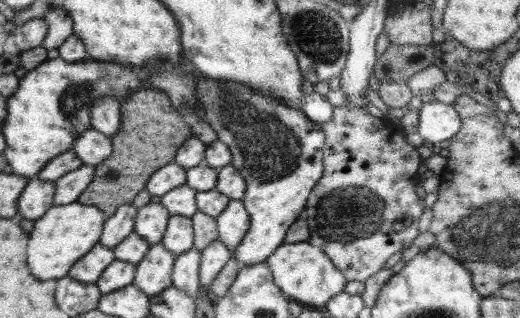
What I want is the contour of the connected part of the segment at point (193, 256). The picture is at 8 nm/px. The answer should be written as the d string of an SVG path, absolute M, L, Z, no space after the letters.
M193 248L176 256L176 266L172 272L172 286L196 297L202 286L199 280L200 251Z

